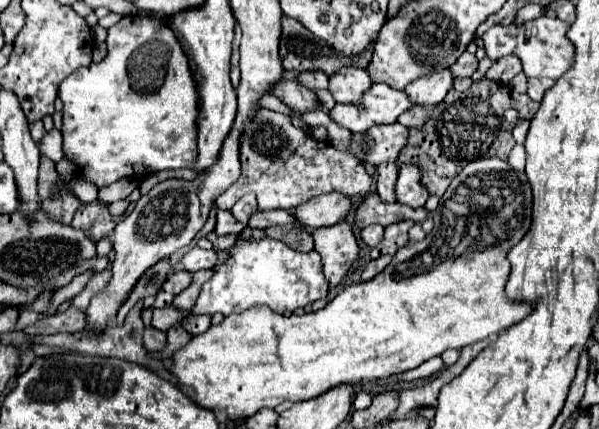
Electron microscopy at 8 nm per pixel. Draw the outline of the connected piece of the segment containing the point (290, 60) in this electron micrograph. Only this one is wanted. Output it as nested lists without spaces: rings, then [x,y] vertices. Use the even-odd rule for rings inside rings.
[[[290,17],[282,19],[280,57],[282,57],[286,71],[296,71],[296,73],[324,71],[330,77],[330,75],[334,75],[334,71],[340,71],[342,67],[362,67],[362,69],[366,69],[370,65],[370,55],[372,55],[370,47],[366,47],[366,51],[362,55],[354,55],[354,59],[348,59],[346,55],[338,55],[338,51],[334,51],[332,47],[326,47],[326,43],[322,43],[322,39],[310,35],[310,31],[306,31],[306,27],[302,27],[302,23],[298,23],[296,19],[290,19]]]

